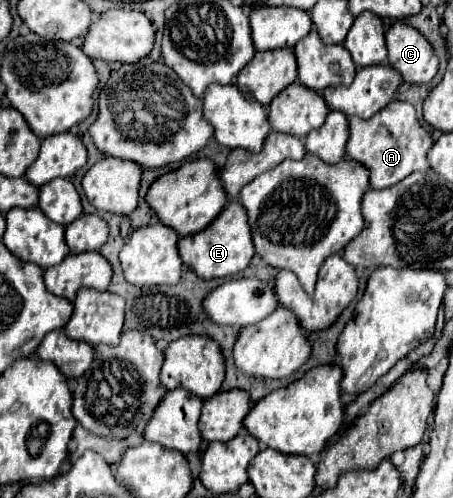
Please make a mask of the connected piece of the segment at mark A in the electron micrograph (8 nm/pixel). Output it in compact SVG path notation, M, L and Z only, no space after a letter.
M391 101L373 119L349 119L349 141L345 145L347 157L363 163L371 173L371 189L387 189L415 171L427 171L427 151L433 139L425 127L419 125L415 109L407 101Z

